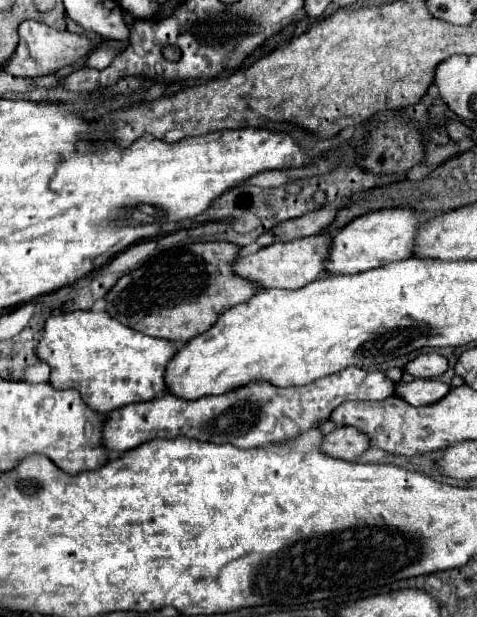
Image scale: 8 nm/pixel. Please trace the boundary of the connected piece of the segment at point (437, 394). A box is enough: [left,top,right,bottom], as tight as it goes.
[399,379,449,407]

